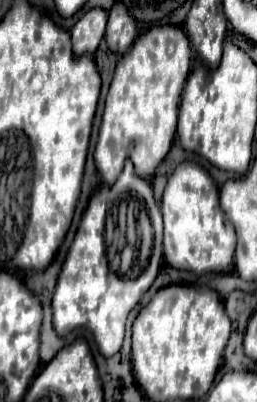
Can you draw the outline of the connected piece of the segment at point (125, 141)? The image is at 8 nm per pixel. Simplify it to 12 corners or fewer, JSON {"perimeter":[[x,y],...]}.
{"perimeter":[[181,28],[121,56],[95,168],[149,180],[167,156],[191,72]]}

